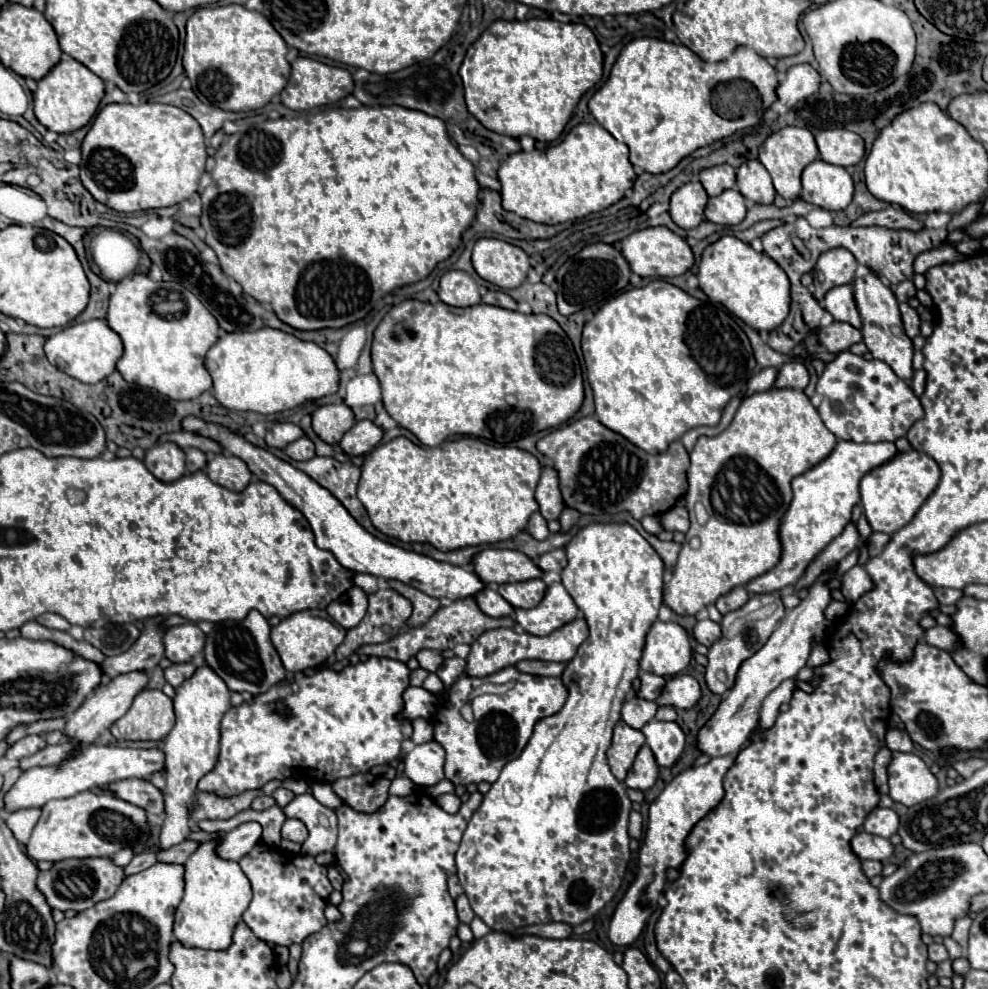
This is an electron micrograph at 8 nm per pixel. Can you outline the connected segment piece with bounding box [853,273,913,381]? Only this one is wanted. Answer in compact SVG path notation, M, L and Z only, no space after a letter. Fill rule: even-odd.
M869 273L861 279L853 281L853 289L855 289L855 301L863 319L863 341L867 345L867 349L873 353L875 359L885 361L895 373L897 377L911 381L913 377L913 341L905 335L903 323L901 323L901 315L899 310L899 303L891 291L889 285L885 285L879 277L875 277L875 273Z

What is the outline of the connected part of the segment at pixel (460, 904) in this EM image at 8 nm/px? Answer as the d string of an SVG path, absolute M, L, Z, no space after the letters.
M459 895L455 903L457 903L457 915L459 915L459 921L461 921L461 923L471 923L471 919L475 917L475 913L473 913L469 901L467 901L467 895Z

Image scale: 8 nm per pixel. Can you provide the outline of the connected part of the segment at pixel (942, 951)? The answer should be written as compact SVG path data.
M933 943L933 945L929 945L929 959L935 961L935 963L941 963L941 961L949 959L949 953L947 953L945 945L941 945L941 943Z

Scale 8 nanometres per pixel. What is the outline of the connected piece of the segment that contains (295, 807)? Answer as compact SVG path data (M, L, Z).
M311 793L295 795L291 803L283 807L287 817L301 819L309 829L309 841L301 845L303 855L331 853L337 841L337 815L333 809L321 805Z

